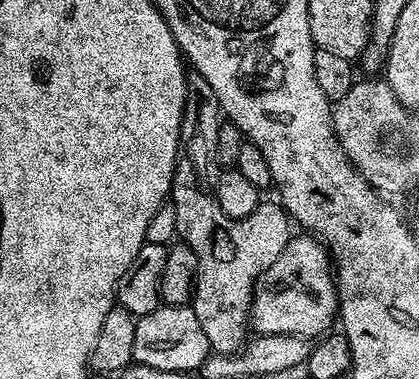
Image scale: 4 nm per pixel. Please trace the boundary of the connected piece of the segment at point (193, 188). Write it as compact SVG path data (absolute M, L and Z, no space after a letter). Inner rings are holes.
M194 74L191 79L191 91L185 104L185 120L181 123L181 150L177 156L177 168L173 174L173 190L171 206L175 209L175 225L180 242L186 243L197 258L197 285L193 288L191 306L195 317L199 317L199 325L207 333L210 348L217 353L240 351L247 342L247 334L251 327L253 310L253 293L261 278L261 274L283 253L291 238L291 220L280 202L263 201L247 217L232 219L219 209L219 201L215 190L215 176L219 168L213 158L217 148L217 130L220 129L223 116L221 106L217 104L215 93L203 77Z

